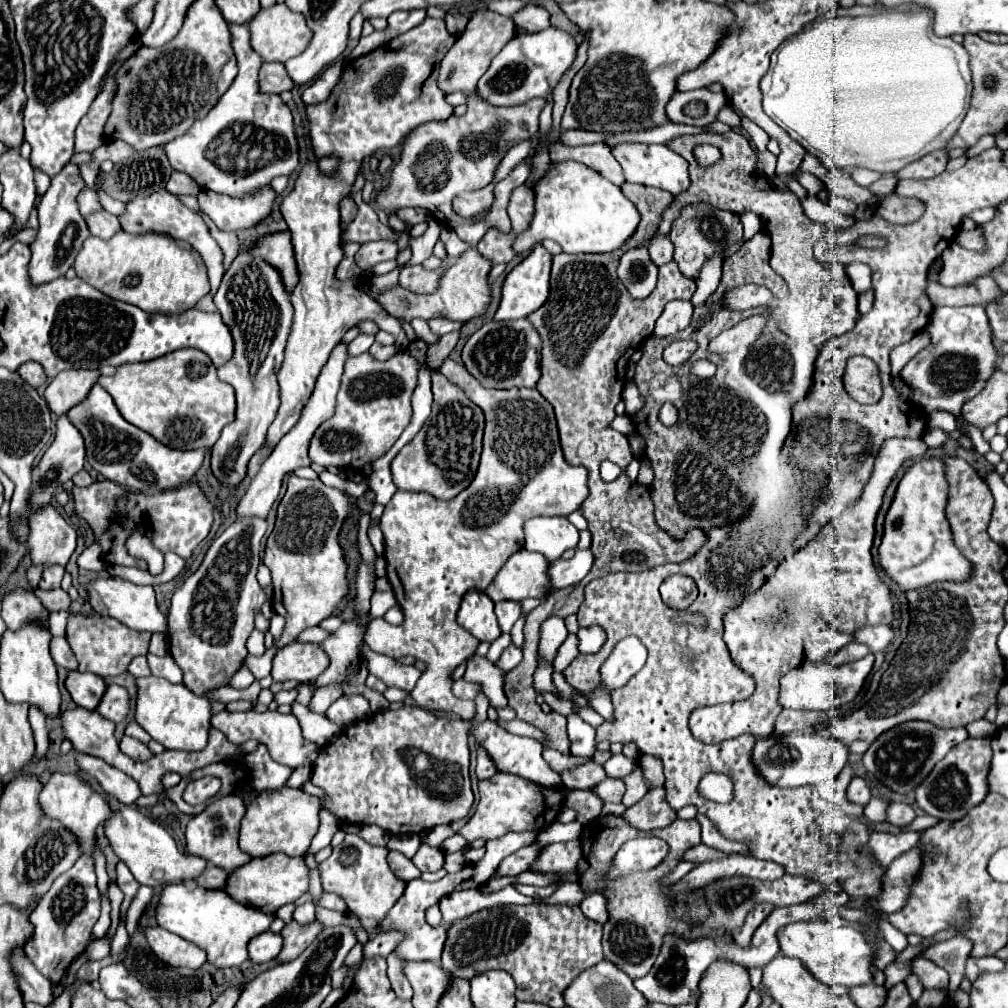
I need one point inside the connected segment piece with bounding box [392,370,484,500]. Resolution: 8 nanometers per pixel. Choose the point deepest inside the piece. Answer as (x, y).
(442, 460)

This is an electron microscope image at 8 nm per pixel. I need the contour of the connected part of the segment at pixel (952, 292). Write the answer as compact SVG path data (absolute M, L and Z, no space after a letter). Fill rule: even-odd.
M976 278L972 286L958 286L958 288L945 287L937 282L928 280L926 293L932 298L934 306L988 306L1000 300L1002 290L990 278Z

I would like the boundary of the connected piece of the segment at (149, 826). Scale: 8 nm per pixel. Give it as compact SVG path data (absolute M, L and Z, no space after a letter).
M108 798L114 816L106 820L106 836L116 852L116 856L126 862L130 872L140 884L146 886L166 886L172 882L196 882L196 878L204 872L208 862L200 856L190 856L178 850L174 838L154 820L144 816L136 806L120 806L114 798Z

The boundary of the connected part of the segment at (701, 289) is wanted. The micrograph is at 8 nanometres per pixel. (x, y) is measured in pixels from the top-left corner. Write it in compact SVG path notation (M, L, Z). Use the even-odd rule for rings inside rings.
M716 254L714 258L710 258L704 264L704 268L700 272L700 278L696 280L696 286L698 288L696 288L694 296L692 296L694 308L700 308L714 294L714 290L720 284L720 278L722 278L722 256Z

